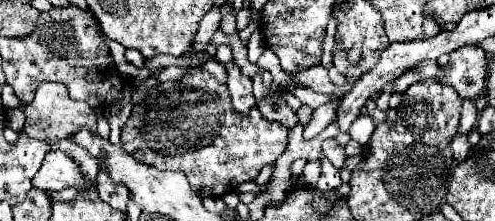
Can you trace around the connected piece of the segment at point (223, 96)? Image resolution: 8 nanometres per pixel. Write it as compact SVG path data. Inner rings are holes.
M194 69L182 81L166 81L160 87L198 87L198 101L194 103L180 103L180 105L164 105L164 93L152 93L142 105L132 109L130 119L122 127L120 143L122 147L134 155L142 163L152 163L158 169L178 169L184 171L190 187L198 193L198 197L222 197L236 189L244 181L252 181L264 165L274 165L276 159L286 151L288 133L278 121L268 121L262 117L258 109L252 109L248 117L236 113L230 103L228 87L218 83L208 71Z

